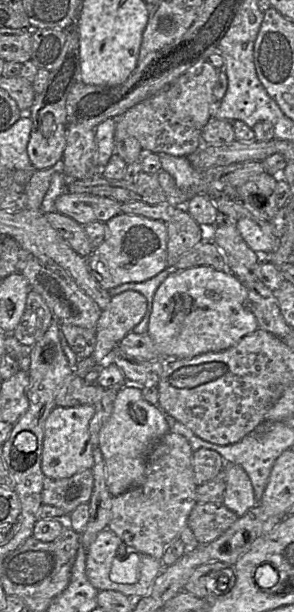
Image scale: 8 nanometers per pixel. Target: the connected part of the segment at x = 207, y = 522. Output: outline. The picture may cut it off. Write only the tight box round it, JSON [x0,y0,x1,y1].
[188,503,238,544]

